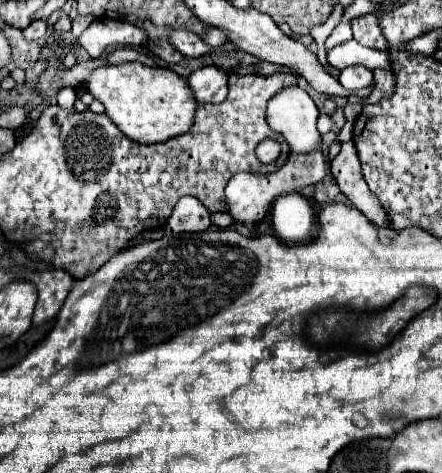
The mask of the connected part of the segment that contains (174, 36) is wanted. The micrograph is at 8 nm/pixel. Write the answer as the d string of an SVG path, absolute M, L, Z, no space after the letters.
M168 30L168 42L186 56L202 56L210 52L210 46L206 46L198 34L186 32L186 30Z

